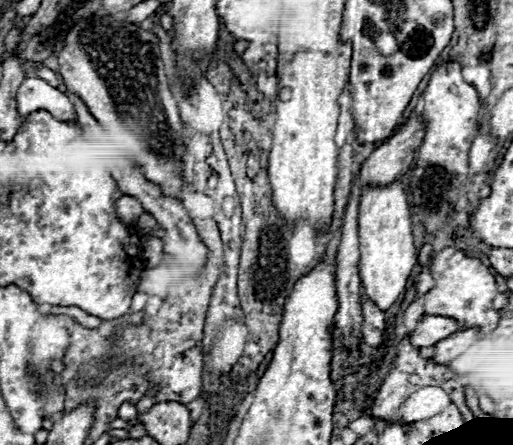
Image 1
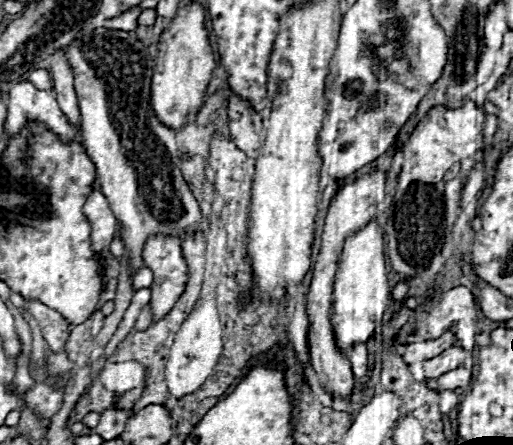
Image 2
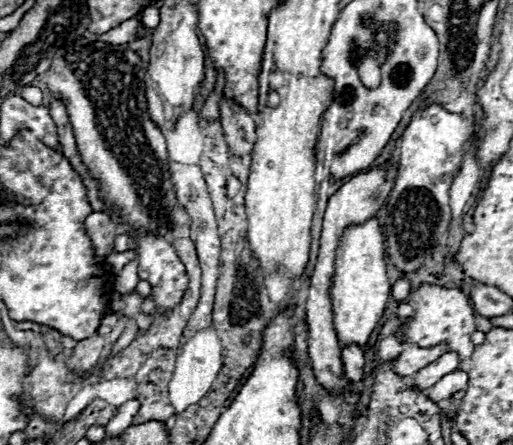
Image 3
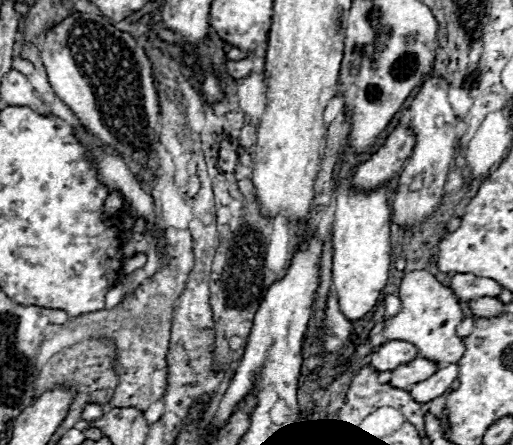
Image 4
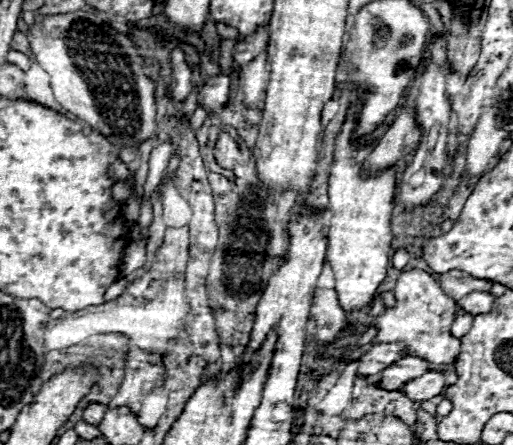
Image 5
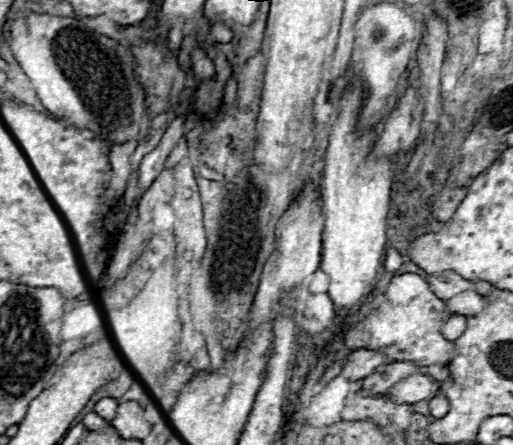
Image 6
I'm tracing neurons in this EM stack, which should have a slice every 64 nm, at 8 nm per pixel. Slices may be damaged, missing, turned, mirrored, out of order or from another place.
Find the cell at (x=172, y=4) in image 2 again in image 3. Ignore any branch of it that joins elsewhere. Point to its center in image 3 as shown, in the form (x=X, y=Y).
(x=152, y=16)

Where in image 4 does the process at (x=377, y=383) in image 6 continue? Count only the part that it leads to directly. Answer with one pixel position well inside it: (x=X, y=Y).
(x=404, y=376)

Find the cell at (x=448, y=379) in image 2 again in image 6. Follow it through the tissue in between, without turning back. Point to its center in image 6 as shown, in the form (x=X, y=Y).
(x=410, y=390)

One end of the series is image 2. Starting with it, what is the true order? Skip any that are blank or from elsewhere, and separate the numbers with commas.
2, 3, 1, 4, 5, 6

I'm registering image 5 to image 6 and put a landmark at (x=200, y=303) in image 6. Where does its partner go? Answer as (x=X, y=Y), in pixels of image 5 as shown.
(x=212, y=295)

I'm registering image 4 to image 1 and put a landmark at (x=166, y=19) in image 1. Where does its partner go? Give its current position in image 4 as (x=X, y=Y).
(x=157, y=25)

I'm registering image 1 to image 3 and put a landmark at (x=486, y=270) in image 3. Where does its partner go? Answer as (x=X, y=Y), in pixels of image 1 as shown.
(x=512, y=237)

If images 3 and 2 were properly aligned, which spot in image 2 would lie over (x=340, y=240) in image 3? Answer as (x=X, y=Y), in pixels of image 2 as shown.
(x=342, y=232)

